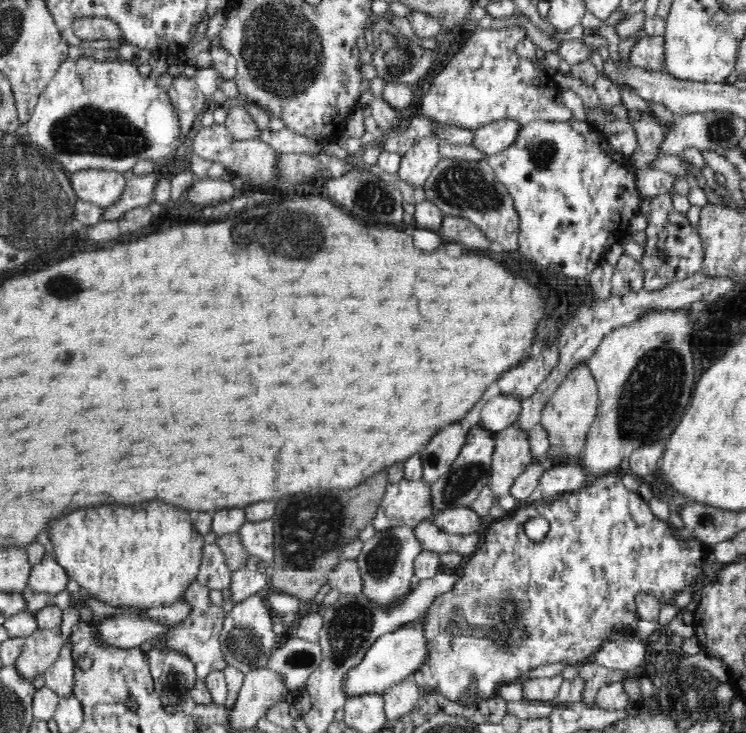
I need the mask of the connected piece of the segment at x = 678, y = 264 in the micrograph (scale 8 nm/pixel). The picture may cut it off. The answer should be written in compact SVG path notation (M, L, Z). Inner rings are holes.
M670 193L641 199L640 214L646 216L646 243L641 265L645 274L643 288L648 291L663 289L674 281L702 272L705 252L699 235L700 228L689 226L688 219L670 201Z

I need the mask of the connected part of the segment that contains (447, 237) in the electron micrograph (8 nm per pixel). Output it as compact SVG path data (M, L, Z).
M443 216L443 222L438 234L444 242L466 244L470 248L484 250L486 246L492 248L484 233L462 216Z

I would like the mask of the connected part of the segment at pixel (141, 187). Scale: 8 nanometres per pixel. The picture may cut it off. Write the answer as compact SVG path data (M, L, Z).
M154 172L142 176L134 175L127 180L123 195L117 200L117 203L105 208L103 220L115 221L126 210L132 210L136 206L150 205L153 202L152 196L155 194L157 182L158 174Z

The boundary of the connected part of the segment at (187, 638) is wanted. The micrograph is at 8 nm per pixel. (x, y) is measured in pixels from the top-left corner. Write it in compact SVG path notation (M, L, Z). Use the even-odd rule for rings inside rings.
M192 582L180 598L184 598L184 602L190 605L190 614L188 618L182 620L177 626L166 627L166 630L158 636L154 636L156 647L160 640L164 640L164 644L170 648L170 651L180 652L195 664L196 681L204 681L210 672L215 670L224 670L227 662L221 651L221 641L219 640L219 632L223 629L223 622L226 616L224 608L214 605L210 601L209 588L198 583Z

